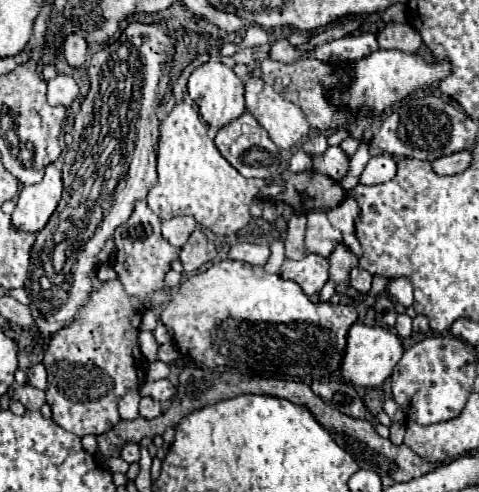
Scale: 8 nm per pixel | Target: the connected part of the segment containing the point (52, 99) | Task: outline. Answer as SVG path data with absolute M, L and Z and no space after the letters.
M58 74L56 78L48 80L48 102L52 106L62 104L68 108L76 96L78 96L78 84L74 82L74 78L66 74Z

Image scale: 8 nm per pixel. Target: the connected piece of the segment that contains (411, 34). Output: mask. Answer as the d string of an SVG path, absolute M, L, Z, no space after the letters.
M388 22L384 30L378 34L378 44L384 50L402 50L402 52L416 52L422 46L422 38L418 30L408 24Z

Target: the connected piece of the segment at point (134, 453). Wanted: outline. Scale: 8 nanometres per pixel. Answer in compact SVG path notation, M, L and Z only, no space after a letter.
M126 444L122 448L122 458L132 464L132 462L138 462L140 460L140 446L138 444Z

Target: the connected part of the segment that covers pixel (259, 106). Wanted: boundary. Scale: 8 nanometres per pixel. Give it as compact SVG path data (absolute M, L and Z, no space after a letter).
M250 78L246 82L246 108L260 122L260 126L266 128L266 132L270 134L270 140L280 150L292 150L310 132L310 124L308 124L306 116L304 116L304 112L298 106L294 106L292 102L284 100L278 92L274 92L274 88L268 86L262 78Z

